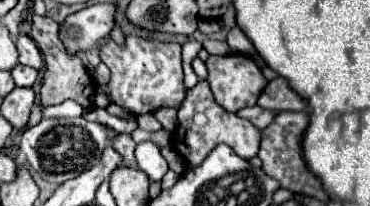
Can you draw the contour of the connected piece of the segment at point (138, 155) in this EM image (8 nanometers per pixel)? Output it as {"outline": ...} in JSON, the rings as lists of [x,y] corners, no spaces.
{"outline":[[[143,141],[135,147],[135,159],[137,167],[143,169],[149,177],[149,181],[161,181],[161,177],[167,173],[167,161],[163,159],[159,145],[153,141]]]}

